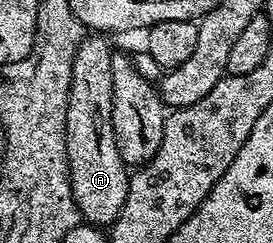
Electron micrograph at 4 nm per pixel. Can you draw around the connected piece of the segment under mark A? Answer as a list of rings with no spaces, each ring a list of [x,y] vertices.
[[[89,33],[85,40],[77,46],[75,65],[71,69],[71,89],[67,101],[67,161],[69,162],[70,189],[73,190],[74,203],[80,211],[84,222],[94,225],[111,225],[119,217],[123,209],[123,201],[127,201],[127,185],[131,174],[130,168],[123,161],[117,148],[117,138],[113,128],[111,109],[113,108],[113,64],[114,52],[109,51],[109,43],[104,34]]]

